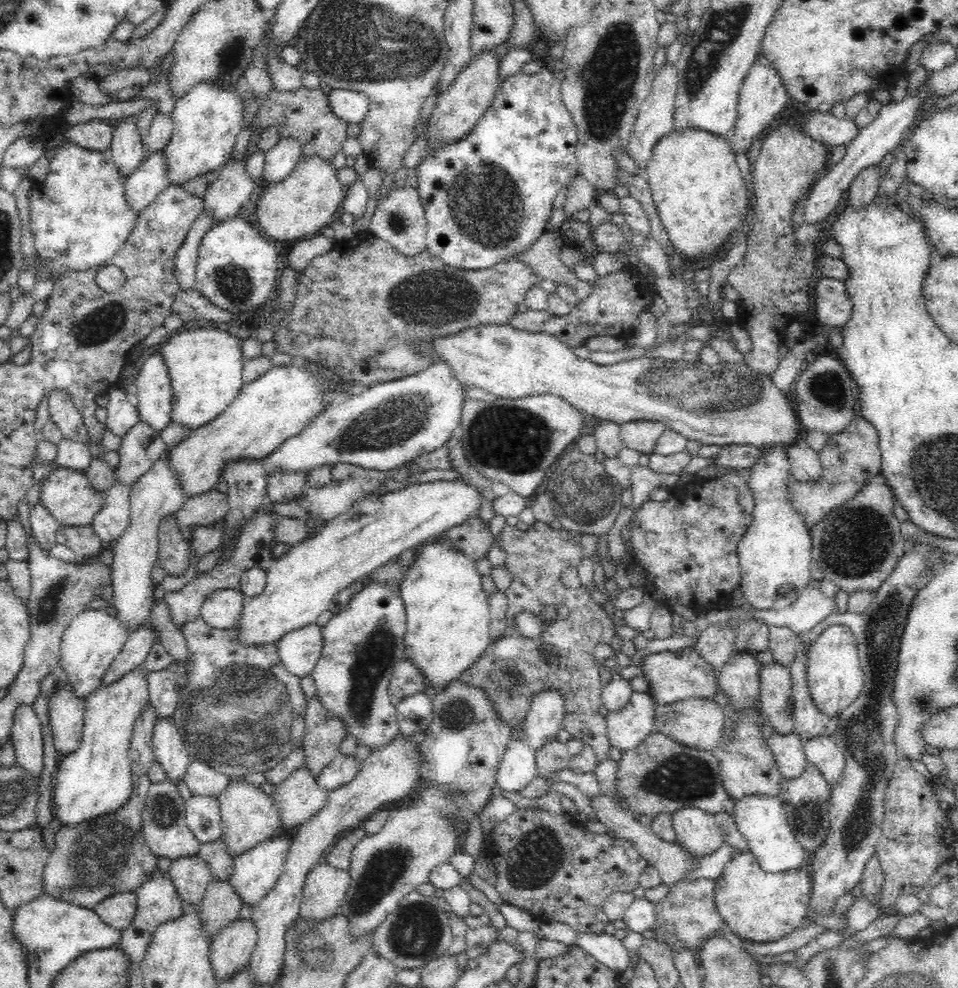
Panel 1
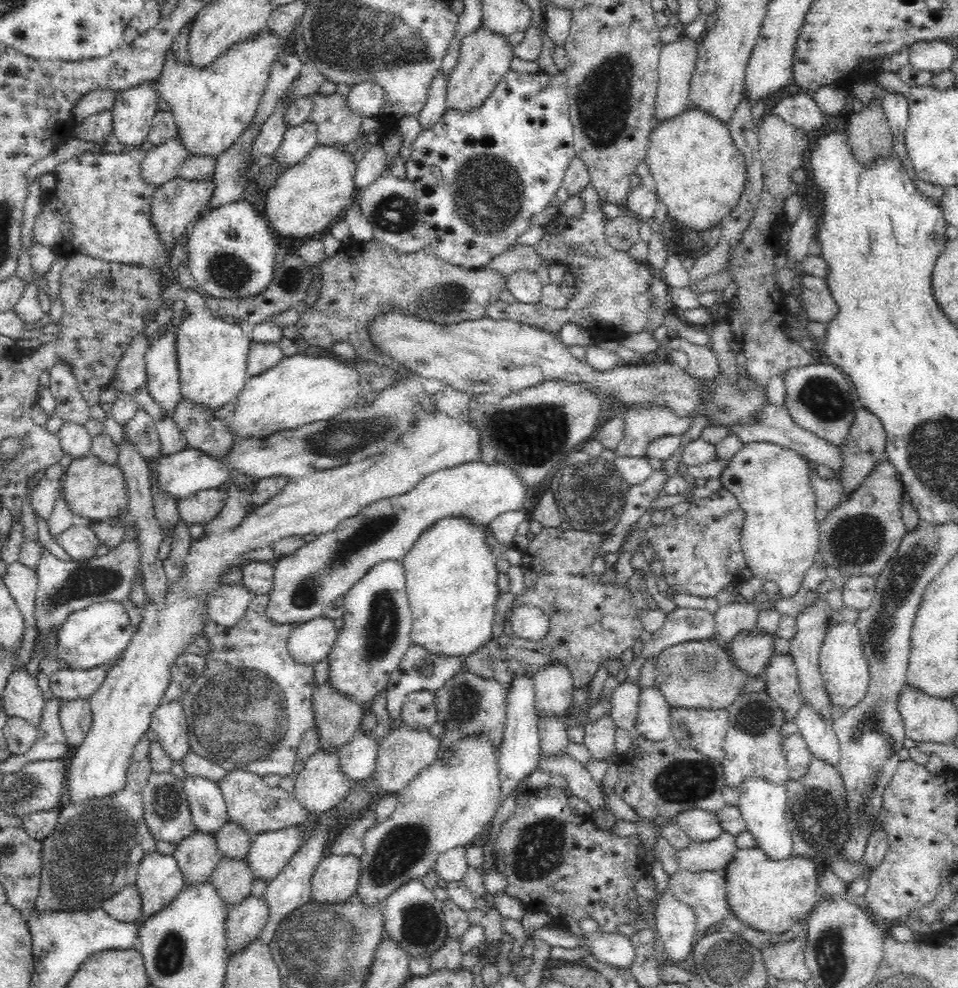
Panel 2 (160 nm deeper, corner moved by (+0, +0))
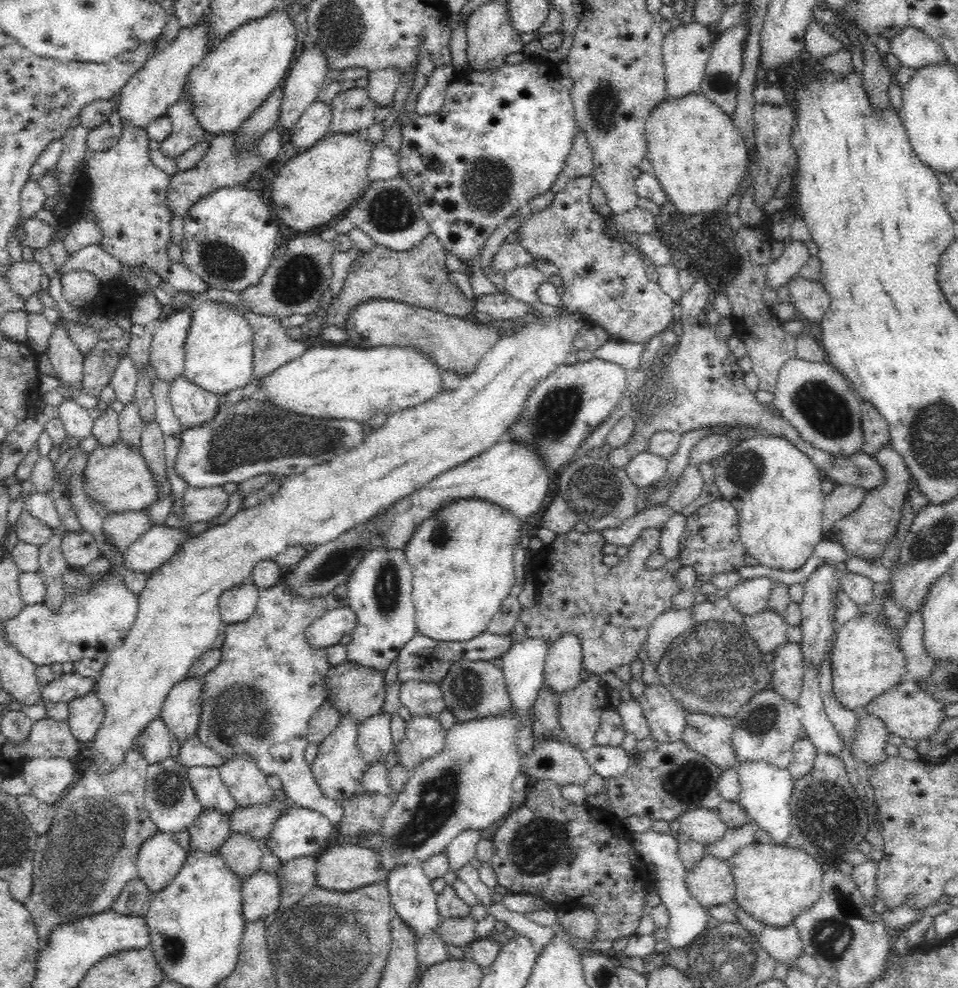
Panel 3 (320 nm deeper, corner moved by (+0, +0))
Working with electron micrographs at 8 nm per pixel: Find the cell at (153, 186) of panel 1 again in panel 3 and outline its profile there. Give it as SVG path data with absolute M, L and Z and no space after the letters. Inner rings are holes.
M184 93L178 102L170 106L167 115L173 129L170 136L162 142L160 150L168 156L175 159L197 142L208 142L212 138L194 117L194 105L187 94Z

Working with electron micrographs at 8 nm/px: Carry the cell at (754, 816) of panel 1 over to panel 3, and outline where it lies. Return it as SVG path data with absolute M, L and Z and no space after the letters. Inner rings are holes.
M744 760L738 762L736 772L740 779L739 803L746 809L753 822L757 822L762 830L769 832L776 844L784 845L791 832L790 801L794 790L794 781L788 769L763 760Z

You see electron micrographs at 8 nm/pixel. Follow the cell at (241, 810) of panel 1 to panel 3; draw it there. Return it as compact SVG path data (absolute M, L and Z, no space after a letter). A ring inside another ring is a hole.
M234 754L219 766L221 779L239 807L266 804L272 800L274 790L266 783L264 774L251 756Z

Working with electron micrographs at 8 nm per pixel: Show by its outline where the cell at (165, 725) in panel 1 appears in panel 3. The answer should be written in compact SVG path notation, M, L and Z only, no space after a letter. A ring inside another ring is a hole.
M188 676L177 682L164 701L160 716L179 741L191 738L200 726L204 676Z

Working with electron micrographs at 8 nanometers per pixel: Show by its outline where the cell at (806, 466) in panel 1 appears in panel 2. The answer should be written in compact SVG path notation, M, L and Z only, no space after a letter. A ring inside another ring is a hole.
M815 468L810 474L810 485L816 493L817 510L816 516L818 522L824 520L832 510L836 510L848 497L846 497L846 489L842 485L839 478L830 478L830 480L822 480L816 474Z

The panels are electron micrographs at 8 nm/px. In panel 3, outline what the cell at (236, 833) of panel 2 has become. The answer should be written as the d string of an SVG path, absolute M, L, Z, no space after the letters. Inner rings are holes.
M281 786L274 791L274 796L266 804L238 807L229 816L231 832L245 832L256 840L267 838L274 823L288 810L292 800Z

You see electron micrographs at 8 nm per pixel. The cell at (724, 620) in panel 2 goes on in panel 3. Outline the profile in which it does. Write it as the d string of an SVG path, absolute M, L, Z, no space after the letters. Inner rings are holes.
M755 577L753 580L740 580L733 588L728 589L727 598L732 606L744 616L760 614L769 608L773 582L770 577Z

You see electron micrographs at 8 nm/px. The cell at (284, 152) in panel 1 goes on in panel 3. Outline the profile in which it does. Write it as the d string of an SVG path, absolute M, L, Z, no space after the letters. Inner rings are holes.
M314 102L287 134L297 153L314 146L324 135L332 122L332 105L328 102Z

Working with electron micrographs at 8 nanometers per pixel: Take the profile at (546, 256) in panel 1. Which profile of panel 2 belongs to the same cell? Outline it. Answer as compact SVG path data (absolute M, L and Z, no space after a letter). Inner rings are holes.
M515 243L503 254L492 258L486 266L474 266L474 268L466 269L468 269L468 271L494 269L494 271L498 271L498 273L502 273L502 275L509 275L518 270L536 272L540 264L544 264L544 260L535 252L532 246L522 246Z

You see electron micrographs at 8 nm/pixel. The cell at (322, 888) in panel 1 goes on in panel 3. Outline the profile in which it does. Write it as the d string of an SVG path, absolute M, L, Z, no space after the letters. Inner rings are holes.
M358 843L335 844L316 856L317 885L326 890L350 892L366 884L384 881L389 871L383 868L376 850Z

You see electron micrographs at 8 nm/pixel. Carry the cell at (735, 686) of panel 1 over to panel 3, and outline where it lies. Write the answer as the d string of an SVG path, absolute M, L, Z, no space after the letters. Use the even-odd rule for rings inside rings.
M771 608L762 610L760 614L745 616L742 623L764 653L774 652L788 640L789 624L781 612L774 612Z

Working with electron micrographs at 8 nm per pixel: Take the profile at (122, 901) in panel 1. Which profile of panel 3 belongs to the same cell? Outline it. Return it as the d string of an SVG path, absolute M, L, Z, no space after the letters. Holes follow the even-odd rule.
M139 877L133 878L122 889L111 909L118 914L145 916L150 908L153 893Z

